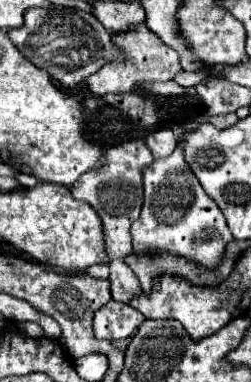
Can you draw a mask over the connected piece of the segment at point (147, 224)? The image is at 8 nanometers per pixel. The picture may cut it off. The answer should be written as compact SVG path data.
M179 146L169 158L153 160L143 170L143 208L139 220L131 226L131 236L135 252L165 248L167 252L177 252L205 268L215 268L221 262L225 246L233 240L225 216L181 158Z

